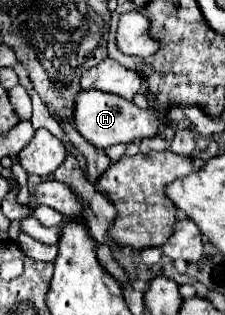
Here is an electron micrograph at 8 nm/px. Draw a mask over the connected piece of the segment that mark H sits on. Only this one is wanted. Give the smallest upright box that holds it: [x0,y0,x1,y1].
[74,91,162,149]

